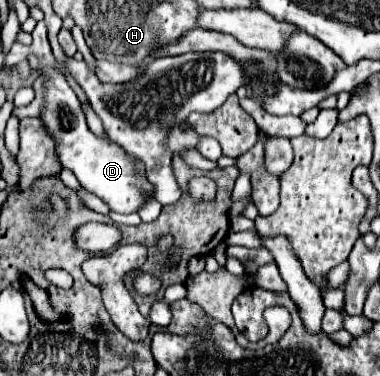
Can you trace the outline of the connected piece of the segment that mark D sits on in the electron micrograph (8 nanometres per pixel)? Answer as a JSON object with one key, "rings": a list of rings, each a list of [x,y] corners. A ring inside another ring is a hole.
{"rings":[[[39,21],[33,31],[33,43],[29,45],[31,55],[39,59],[39,71],[47,77],[43,83],[43,97],[45,105],[41,111],[41,121],[47,129],[47,133],[57,135],[57,155],[65,169],[73,171],[79,183],[93,195],[101,197],[105,203],[109,203],[111,211],[117,213],[133,213],[137,211],[147,197],[153,197],[153,185],[145,177],[139,175],[139,171],[133,165],[133,159],[115,143],[99,139],[93,135],[85,123],[85,113],[81,109],[81,101],[77,99],[75,91],[69,87],[63,73],[55,67],[55,57],[51,53],[49,41],[47,41],[47,29],[45,23]]]}

